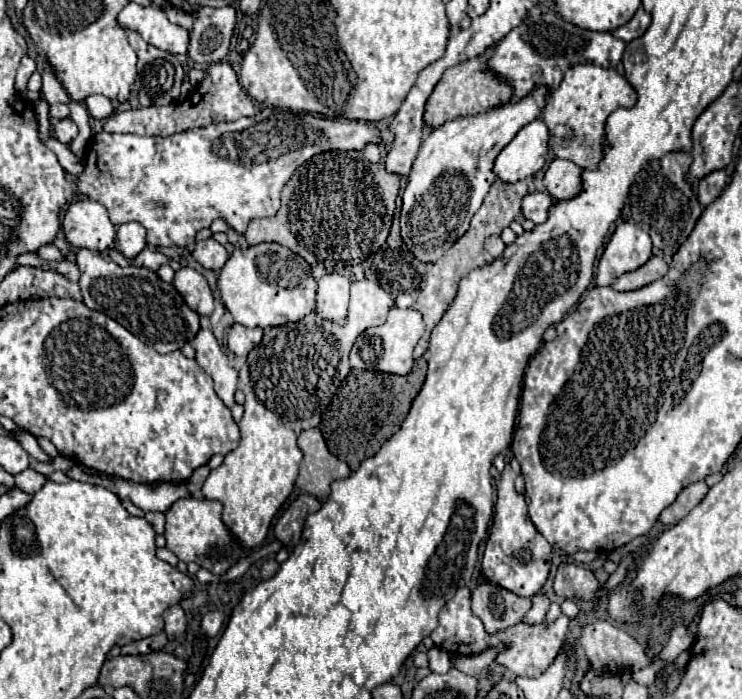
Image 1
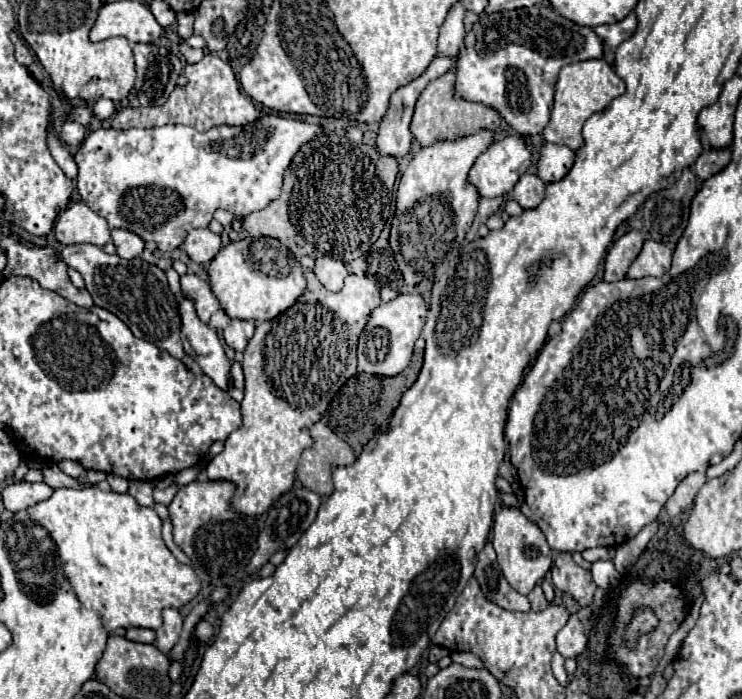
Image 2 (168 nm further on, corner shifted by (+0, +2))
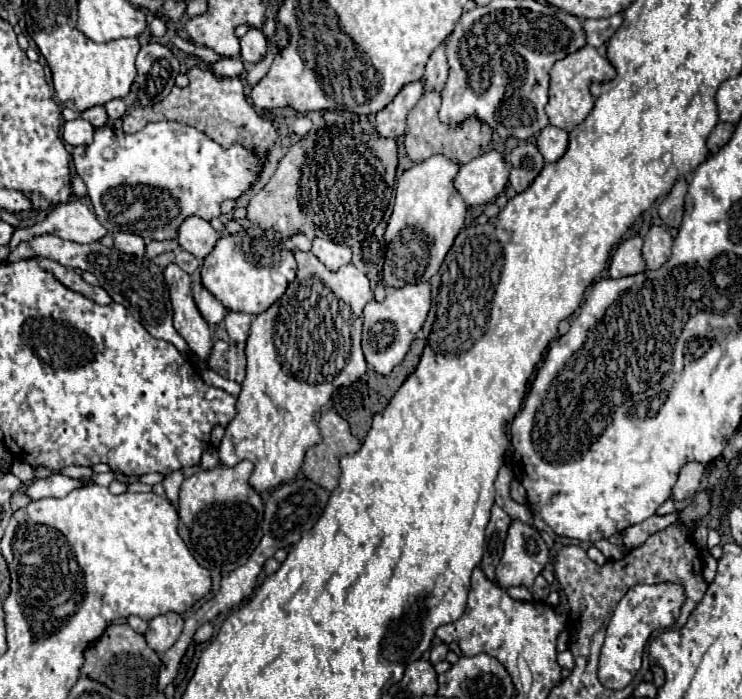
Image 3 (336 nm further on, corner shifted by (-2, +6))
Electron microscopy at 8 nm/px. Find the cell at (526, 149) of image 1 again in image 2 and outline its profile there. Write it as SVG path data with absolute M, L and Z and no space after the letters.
M507 136L495 144L491 144L487 148L487 152L483 152L471 172L469 172L469 180L471 184L477 186L479 194L485 198L495 198L495 196L505 196L515 184L517 180L531 168L531 142L525 136Z

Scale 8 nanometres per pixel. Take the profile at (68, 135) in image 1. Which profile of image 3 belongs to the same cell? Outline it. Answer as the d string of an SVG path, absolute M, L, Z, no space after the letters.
M75 118L71 122L65 122L65 126L63 126L63 138L71 146L91 144L93 132L95 132L95 128L87 120L83 120L83 118Z

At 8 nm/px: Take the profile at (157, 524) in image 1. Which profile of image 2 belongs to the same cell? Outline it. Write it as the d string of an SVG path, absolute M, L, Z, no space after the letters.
M131 480L127 492L141 506L147 506L147 508L153 508L155 506L155 500L153 500L153 482L151 480Z

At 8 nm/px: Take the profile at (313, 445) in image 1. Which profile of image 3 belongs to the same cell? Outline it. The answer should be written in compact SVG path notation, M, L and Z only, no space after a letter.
M329 410L319 420L323 440L311 446L305 454L303 474L325 490L333 490L339 484L339 460L345 454L355 454L361 444L349 432L347 420L343 420L335 410Z

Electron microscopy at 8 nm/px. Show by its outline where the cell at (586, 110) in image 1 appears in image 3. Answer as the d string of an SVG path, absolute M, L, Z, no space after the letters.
M585 44L583 48L579 48L573 54L567 54L563 60L557 60L551 68L549 102L545 106L545 112L549 116L549 124L571 132L577 124L581 124L587 118L587 114L593 108L595 100L589 92L589 84L591 82L605 82L605 80L611 80L613 76L615 76L615 68L603 56L599 56L599 52L589 44Z

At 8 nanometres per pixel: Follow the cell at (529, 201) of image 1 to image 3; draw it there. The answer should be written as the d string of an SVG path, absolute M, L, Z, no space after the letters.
M523 142L505 156L505 164L509 164L509 168L511 168L509 186L515 192L523 192L535 180L535 176L541 172L545 160L535 144Z

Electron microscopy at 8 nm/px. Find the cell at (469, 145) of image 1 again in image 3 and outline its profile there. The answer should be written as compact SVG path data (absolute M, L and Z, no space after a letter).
M437 154L437 156L431 156L423 162L419 162L419 164L413 164L409 170L405 170L399 176L397 186L395 186L393 214L391 214L387 228L385 228L385 244L387 244L385 264L383 264L385 286L401 288L405 284L427 282L443 264L443 258L449 252L455 236L463 228L463 222L465 222L465 216L467 216L467 206L465 206L463 198L457 194L457 190L453 188L453 178L455 178L457 170L459 170L457 162Z

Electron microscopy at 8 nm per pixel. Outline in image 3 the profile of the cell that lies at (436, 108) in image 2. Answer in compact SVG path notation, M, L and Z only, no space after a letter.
M425 92L421 96L421 100L415 104L415 108L411 110L411 114L407 118L407 132L405 132L405 150L407 150L409 160L423 162L435 154L443 154L449 160L455 160L459 164L467 164L475 156L485 154L489 150L493 130L475 118L465 120L461 124L461 130L451 130L449 126L441 124L437 118L439 104L441 104L441 96L437 92Z

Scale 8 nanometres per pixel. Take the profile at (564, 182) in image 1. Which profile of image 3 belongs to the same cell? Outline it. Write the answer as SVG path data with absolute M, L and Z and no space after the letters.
M551 124L545 126L537 136L537 148L543 154L545 162L559 160L567 150L567 140L569 140L569 134L565 130Z

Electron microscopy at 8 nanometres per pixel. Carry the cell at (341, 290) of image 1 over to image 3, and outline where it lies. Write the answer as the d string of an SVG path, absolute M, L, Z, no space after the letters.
M315 238L311 252L329 268L329 270L339 270L343 264L351 262L351 248L335 244L327 238Z

